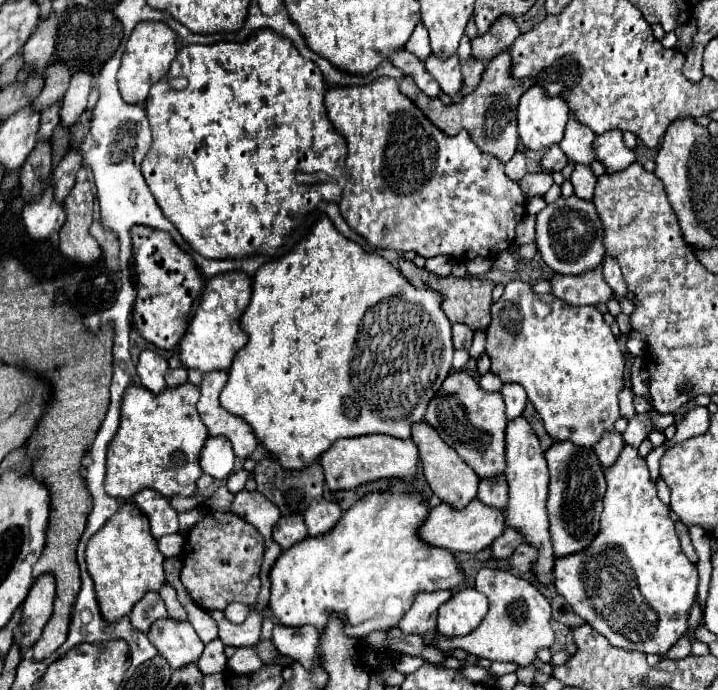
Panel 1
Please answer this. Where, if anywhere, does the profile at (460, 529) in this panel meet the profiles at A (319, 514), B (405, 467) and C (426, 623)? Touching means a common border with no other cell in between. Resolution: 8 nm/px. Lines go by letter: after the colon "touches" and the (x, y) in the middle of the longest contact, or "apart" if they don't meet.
A: apart
B: apart
C: apart

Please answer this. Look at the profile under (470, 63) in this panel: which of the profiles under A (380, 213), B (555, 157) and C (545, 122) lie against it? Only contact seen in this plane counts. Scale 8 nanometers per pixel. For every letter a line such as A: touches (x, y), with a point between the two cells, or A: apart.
A: apart
B: apart
C: apart

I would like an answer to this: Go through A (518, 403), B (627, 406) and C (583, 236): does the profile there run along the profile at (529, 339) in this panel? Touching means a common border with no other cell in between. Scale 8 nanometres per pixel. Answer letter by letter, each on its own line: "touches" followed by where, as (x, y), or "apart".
A: touches (521, 385)
B: touches (618, 398)
C: apart

